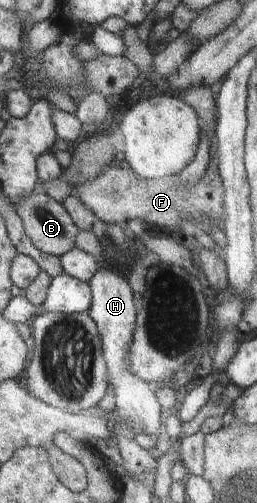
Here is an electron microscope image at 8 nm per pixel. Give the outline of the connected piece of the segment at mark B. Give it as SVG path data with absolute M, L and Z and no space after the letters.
M34 194L26 196L17 212L23 219L26 233L44 253L64 257L73 249L77 248L77 237L80 235L81 229L75 224L71 213L65 208L65 205L54 197L46 194Z

